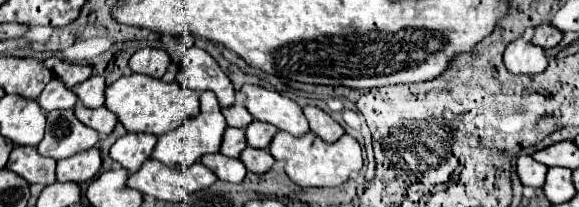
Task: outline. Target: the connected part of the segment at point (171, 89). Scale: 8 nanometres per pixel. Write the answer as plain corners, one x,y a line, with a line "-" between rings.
133,73
129,77
121,77
115,83
105,87
107,109
117,115
127,133
153,133
163,135
165,131
177,129
185,119
199,115
199,95
179,87
177,81
163,83
161,79
153,79
147,75

